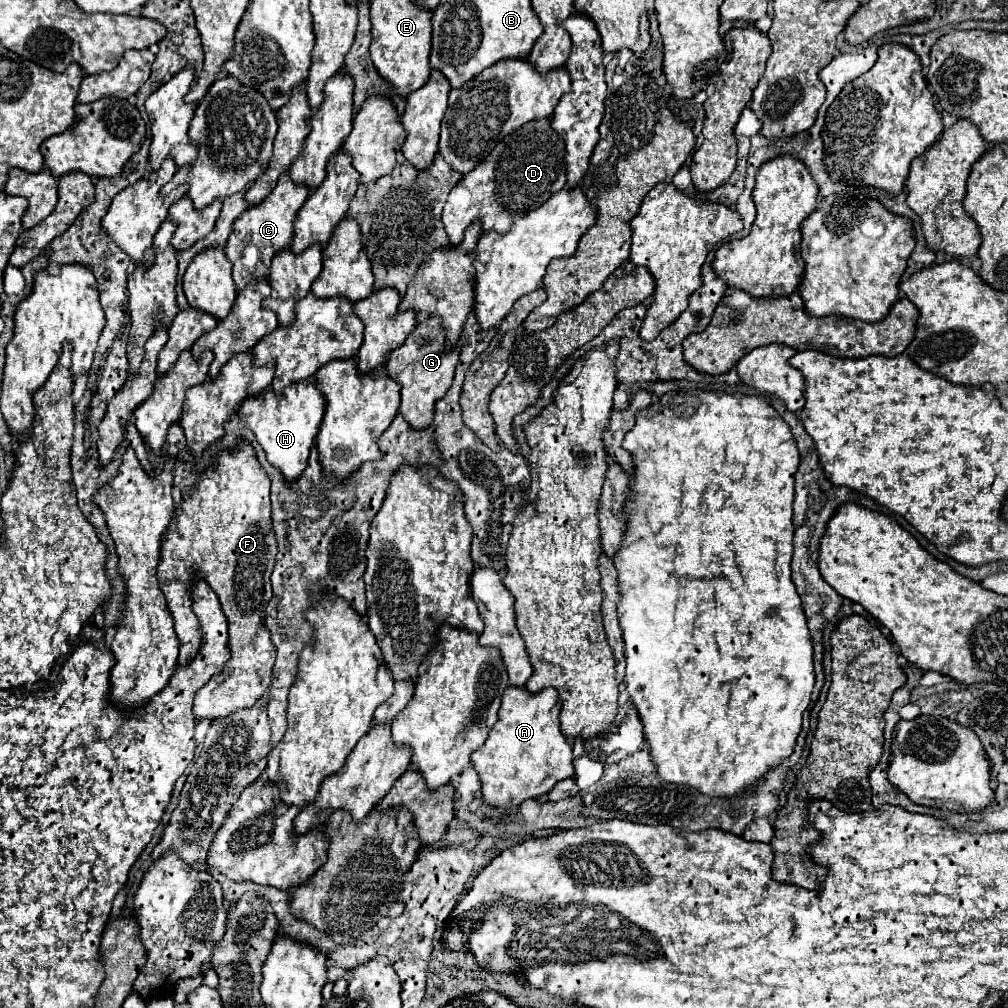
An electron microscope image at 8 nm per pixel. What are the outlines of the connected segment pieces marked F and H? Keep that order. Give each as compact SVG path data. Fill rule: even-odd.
M240 441L234 449L230 451L222 451L202 473L200 473L200 479L192 485L192 491L188 495L182 497L182 503L174 509L174 517L170 521L170 525L166 527L162 539L160 539L160 563L158 563L158 583L160 583L160 589L166 597L166 603L168 603L168 609L174 617L174 629L176 629L176 635L180 639L180 657L178 657L178 663L186 663L190 661L194 655L196 655L196 649L200 647L200 633L198 633L198 621L196 621L196 615L192 613L192 601L188 597L190 593L190 587L192 587L192 579L204 579L212 591L218 595L220 599L220 607L226 615L228 621L228 649L230 649L230 661L226 664L225 668L214 675L194 697L194 715L196 719L218 719L218 717L226 717L228 713L232 713L234 709L246 709L248 705L254 705L256 699L268 689L270 681L272 681L272 665L274 665L274 657L276 657L276 651L272 649L272 641L268 637L268 631L264 629L264 609L268 605L268 601L272 599L272 585L270 585L270 573L274 569L274 563L276 563L276 553L278 553L278 547L276 547L276 537L274 537L274 531L272 531L272 515L270 515L270 477L268 473L260 467L258 459L256 459L256 453L252 449L252 445L248 441Z
M310 377L298 381L296 385L288 385L280 395L276 395L272 389L266 389L260 395L248 397L248 401L242 401L238 413L242 421L246 421L246 425L254 431L266 453L266 459L284 473L286 481L294 481L294 477L306 469L310 449L314 447L316 435L320 431L324 409L326 399L316 387L316 379Z

